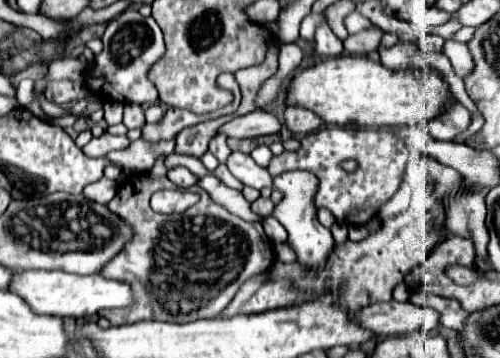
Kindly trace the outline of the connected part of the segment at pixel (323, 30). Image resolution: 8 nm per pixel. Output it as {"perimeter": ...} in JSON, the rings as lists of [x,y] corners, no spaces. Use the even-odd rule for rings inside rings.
{"perimeter":[[[321,25],[315,31],[315,43],[317,43],[317,53],[321,57],[337,57],[343,53],[343,41],[333,35],[329,25]]]}

